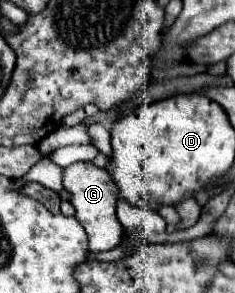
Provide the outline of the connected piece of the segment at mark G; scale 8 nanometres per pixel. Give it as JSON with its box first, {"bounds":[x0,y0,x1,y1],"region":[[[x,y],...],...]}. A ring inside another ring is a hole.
{"bounds":[63,162,123,252],"region":[[[77,162],[65,168],[63,176],[65,190],[71,192],[71,204],[75,206],[75,218],[85,228],[89,236],[89,252],[103,252],[115,248],[123,238],[123,226],[117,220],[115,214],[115,202],[117,202],[117,188],[113,178],[105,168],[97,168],[91,162]]]}

